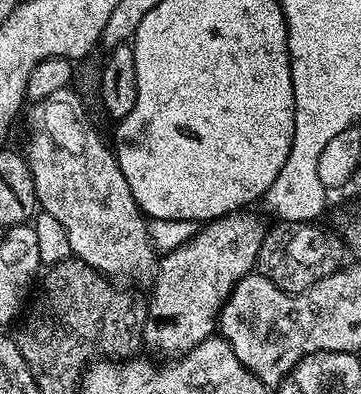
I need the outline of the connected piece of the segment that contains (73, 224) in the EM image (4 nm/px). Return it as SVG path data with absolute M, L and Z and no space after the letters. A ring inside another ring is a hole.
M71 88L54 91L35 102L31 106L32 110L27 110L26 156L34 175L34 191L39 208L54 215L62 223L72 248L71 256L75 260L85 261L113 283L123 283L128 287L151 286L156 280L158 250L150 239L149 218L138 207L130 191L130 183L126 183L126 175L122 175L122 167L118 167L115 152L110 148L109 142L107 145L100 138L100 133L92 126L79 95L72 92Z

